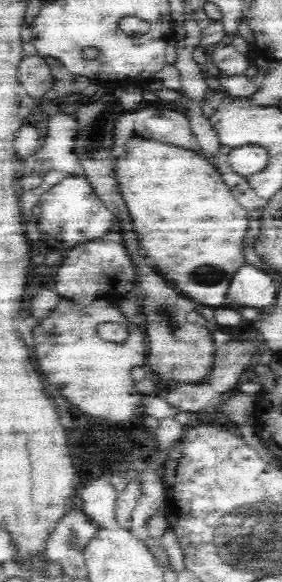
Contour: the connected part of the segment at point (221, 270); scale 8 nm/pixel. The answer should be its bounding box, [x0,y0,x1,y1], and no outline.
[115,137,250,307]

